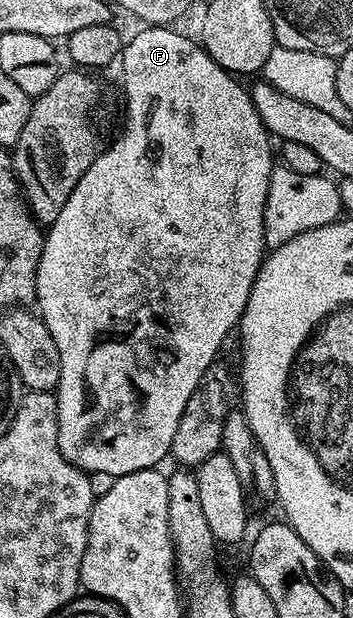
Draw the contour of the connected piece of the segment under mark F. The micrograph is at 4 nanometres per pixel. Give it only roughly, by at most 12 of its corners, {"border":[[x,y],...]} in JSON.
{"border":[[177,27],[42,241],[60,454],[170,456],[268,252],[272,137]]}

